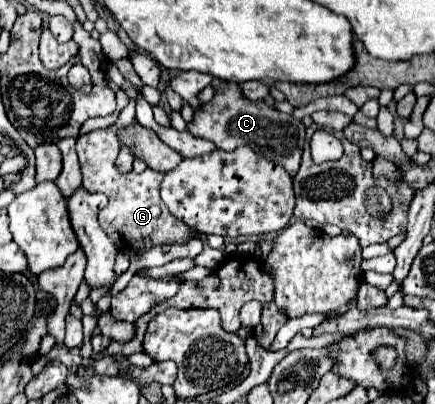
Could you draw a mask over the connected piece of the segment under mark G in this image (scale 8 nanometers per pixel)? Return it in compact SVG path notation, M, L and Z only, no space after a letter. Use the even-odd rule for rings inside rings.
M100 129L80 135L76 139L76 151L82 167L82 187L90 193L104 193L108 197L108 205L98 213L98 221L118 251L142 253L158 245L184 245L190 239L202 237L196 229L188 229L188 225L176 221L160 201L160 181L164 179L164 173L152 169L146 169L144 173L122 173L116 167L120 143L112 131Z

